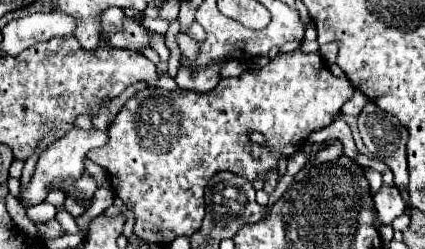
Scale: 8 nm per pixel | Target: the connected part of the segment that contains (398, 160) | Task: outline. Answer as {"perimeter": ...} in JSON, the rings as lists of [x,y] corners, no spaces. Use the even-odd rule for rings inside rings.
{"perimeter":[[[368,102],[360,116],[358,128],[364,146],[374,152],[394,172],[394,186],[400,190],[408,188],[408,164],[406,164],[406,142],[408,134],[404,126],[392,114],[386,114],[372,102]]]}

